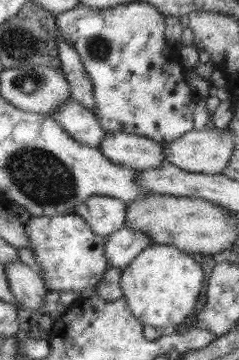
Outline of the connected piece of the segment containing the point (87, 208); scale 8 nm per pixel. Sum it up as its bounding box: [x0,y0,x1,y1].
[73,196,128,237]

